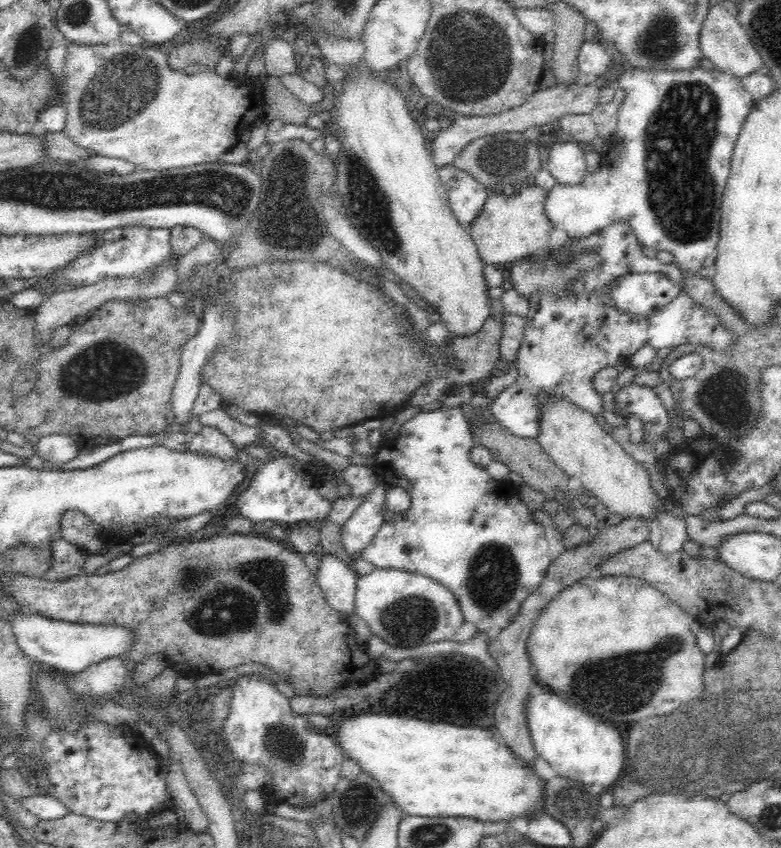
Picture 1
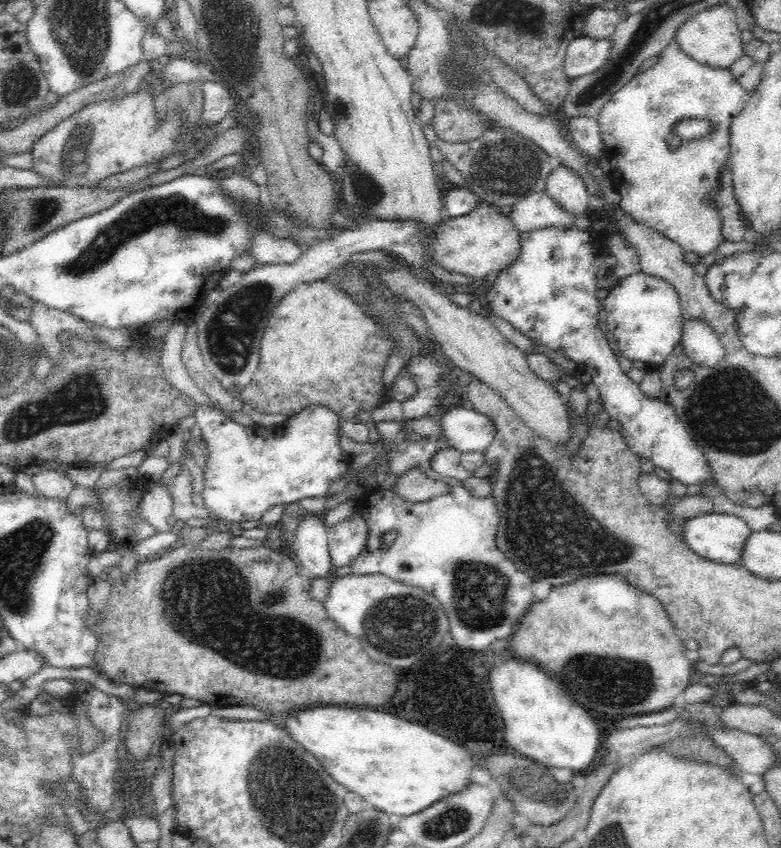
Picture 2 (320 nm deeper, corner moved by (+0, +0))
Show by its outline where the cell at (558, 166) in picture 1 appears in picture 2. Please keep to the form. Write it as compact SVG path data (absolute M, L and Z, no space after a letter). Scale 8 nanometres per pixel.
M562 166L553 170L548 175L544 191L559 207L572 215L580 216L588 210L590 193L573 170Z

